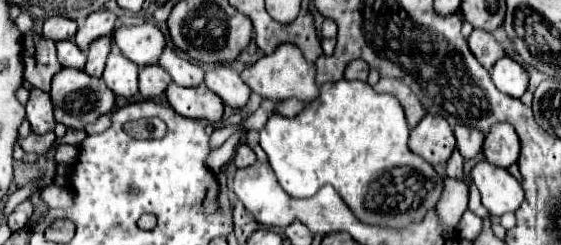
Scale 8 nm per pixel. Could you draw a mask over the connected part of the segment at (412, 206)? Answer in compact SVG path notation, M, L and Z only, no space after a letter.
M343 78L323 84L323 102L319 98L313 100L295 118L273 114L259 134L259 144L269 156L269 164L287 194L293 198L311 198L321 186L331 184L355 216L367 224L403 228L409 222L421 220L437 204L443 190L443 176L407 148L409 128L399 100L377 94L367 82Z

